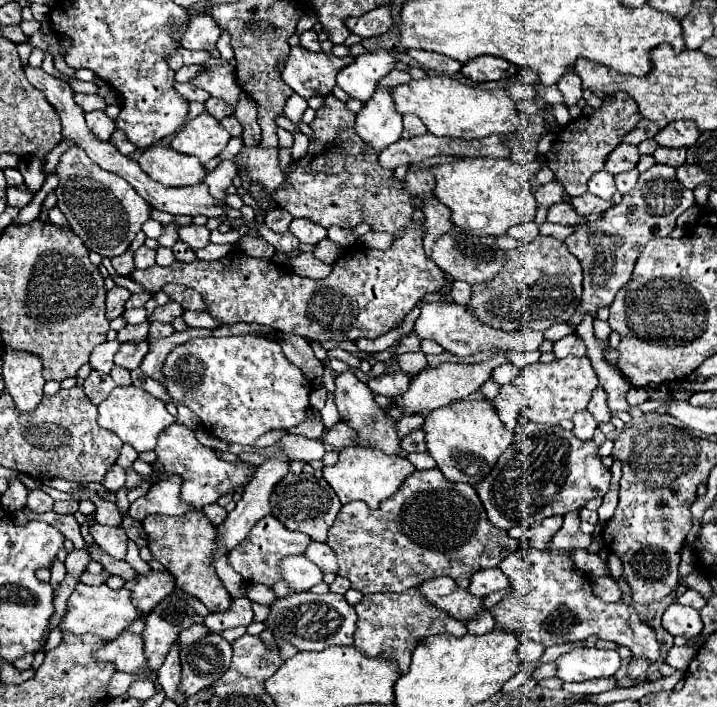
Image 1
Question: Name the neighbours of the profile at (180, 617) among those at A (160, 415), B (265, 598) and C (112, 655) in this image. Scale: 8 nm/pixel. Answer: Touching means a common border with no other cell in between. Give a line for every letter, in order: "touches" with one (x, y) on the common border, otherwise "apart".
A: apart
B: apart
C: touches (144, 652)

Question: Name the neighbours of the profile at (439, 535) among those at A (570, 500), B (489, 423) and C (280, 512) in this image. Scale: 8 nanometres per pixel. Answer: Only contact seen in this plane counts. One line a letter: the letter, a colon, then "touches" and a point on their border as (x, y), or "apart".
A: touches (486, 512)
B: touches (452, 480)
C: touches (333, 522)

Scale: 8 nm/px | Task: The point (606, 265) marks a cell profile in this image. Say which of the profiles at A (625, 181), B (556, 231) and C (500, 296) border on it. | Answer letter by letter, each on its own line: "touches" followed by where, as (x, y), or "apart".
A: touches (634, 186)
B: touches (570, 234)
C: touches (582, 276)

